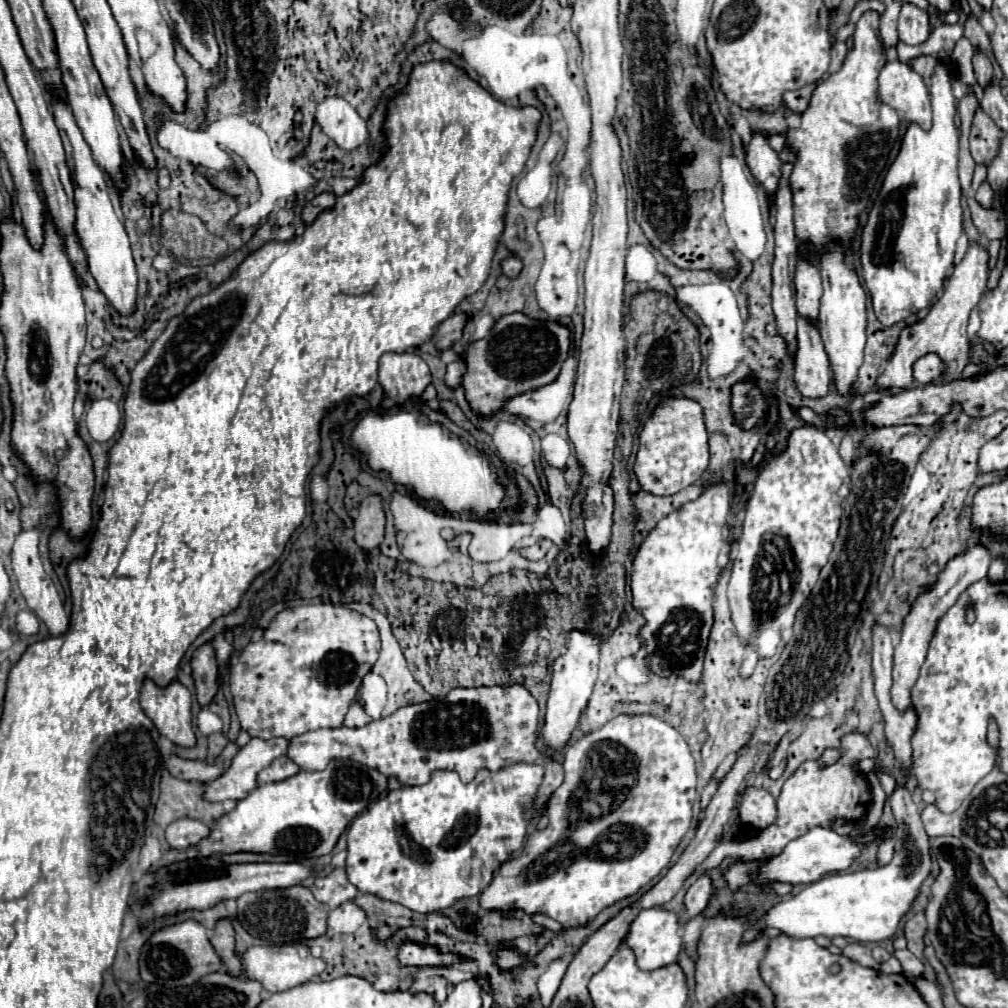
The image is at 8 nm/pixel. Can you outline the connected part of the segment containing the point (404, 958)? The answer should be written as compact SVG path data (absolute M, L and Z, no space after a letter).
M407 942L399 950L399 960L407 966L445 966L457 962L455 954L441 954L435 946L419 946Z

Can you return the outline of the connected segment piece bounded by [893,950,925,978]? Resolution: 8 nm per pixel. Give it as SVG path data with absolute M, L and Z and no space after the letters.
M895 950L893 956L901 962L903 972L905 972L907 976L911 976L911 978L921 978L925 966L923 966L923 962L921 962L917 956L913 956L909 950Z

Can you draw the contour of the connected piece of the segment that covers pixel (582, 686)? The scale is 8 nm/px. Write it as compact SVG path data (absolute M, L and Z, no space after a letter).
M569 630L567 632L567 652L561 654L553 662L553 680L551 680L551 692L547 700L547 712L545 712L545 726L541 728L541 736L549 748L563 748L575 730L583 706L587 706L595 680L597 680L597 662L599 662L599 646L601 636L591 634L585 630Z

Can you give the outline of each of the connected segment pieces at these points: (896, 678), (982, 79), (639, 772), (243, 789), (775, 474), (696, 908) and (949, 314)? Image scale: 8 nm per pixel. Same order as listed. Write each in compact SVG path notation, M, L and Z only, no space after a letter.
M971 546L965 554L959 554L953 560L949 560L945 570L939 574L935 586L931 590L923 592L913 602L913 608L911 608L909 616L905 618L901 642L895 646L895 656L893 656L893 704L897 704L897 708L911 708L913 706L911 704L911 688L919 678L919 668L925 662L927 648L929 648L929 642L935 634L939 618L957 602L961 592L965 592L971 584L975 584L977 580L987 576L989 564L991 564L991 556L989 556L987 548L985 546Z
M977 50L977 54L973 56L973 68L975 68L975 78L979 86L987 88L993 80L993 66L991 66L991 60L981 50Z
M621 714L621 716L613 718L603 728L599 728L599 730L579 738L575 744L571 744L565 752L563 768L565 768L565 782L561 784L561 788L555 790L555 794L549 800L549 810L547 810L549 826L545 830L531 832L527 842L525 842L523 852L517 858L511 858L505 864L501 864L501 868L495 872L489 888L485 888L485 892L481 892L481 896L479 896L479 906L483 910L523 910L529 916L541 912L541 914L561 922L565 928L585 926L603 908L613 906L615 902L637 894L645 884L649 884L653 878L657 878L661 874L661 870L667 868L675 848L679 846L681 838L687 834L687 830L691 826L691 808L693 808L693 802L697 798L695 760L691 758L691 752L689 752L685 738L673 726L659 720L657 716L651 716L651 714Z
M251 738L247 746L239 748L229 770L217 780L205 784L205 798L209 802L245 798L253 788L257 788L257 772L261 772L261 768L267 768L277 756L287 754L287 748L287 738Z
M801 426L797 430L791 432L789 436L789 444L787 444L787 450L777 456L773 462L769 462L765 466L765 470L761 472L761 476L757 478L755 482L755 488L753 488L753 496L747 504L747 512L745 512L745 522L743 522L743 530L741 530L741 538L739 538L739 544L733 552L733 574L731 574L731 580L729 580L729 606L731 606L731 618L733 618L733 624L737 628L737 636L741 640L741 644L749 644L755 648L755 652L759 654L759 658L773 658L775 652L777 652L777 646L781 642L781 632L791 628L793 622L795 622L795 614L797 610L801 608L801 604L807 600L807 596L811 594L817 578L819 578L819 572L821 568L827 564L829 560L829 554L833 550L833 544L837 540L837 532L839 532L839 526L841 526L841 514L843 514L843 508L841 508L841 498L837 494L839 486L845 482L845 478L849 476L849 468L845 466L845 462L841 460L839 456L839 450L837 446L829 440L829 436L823 432L823 430L817 430L813 426Z
M705 874L701 878L697 878L691 888L687 890L687 896L685 896L685 906L687 906L687 912L683 914L681 922L687 922L689 918L695 918L697 914L701 914L709 902L709 896L711 896L711 878Z
M973 242L969 246L965 258L955 266L955 272L949 278L949 284L945 284L943 296L935 300L929 314L923 320L915 322L913 326L907 326L901 332L899 344L897 344L891 360L887 362L883 374L877 378L877 384L881 388L893 388L893 386L911 388L913 386L911 366L919 356L925 356L929 352L939 354L941 360L945 362L943 382L951 382L961 376L963 368L969 364L969 350L971 350L971 340L967 334L969 314L977 306L981 294L987 290L987 276L989 276L989 250L983 244Z

